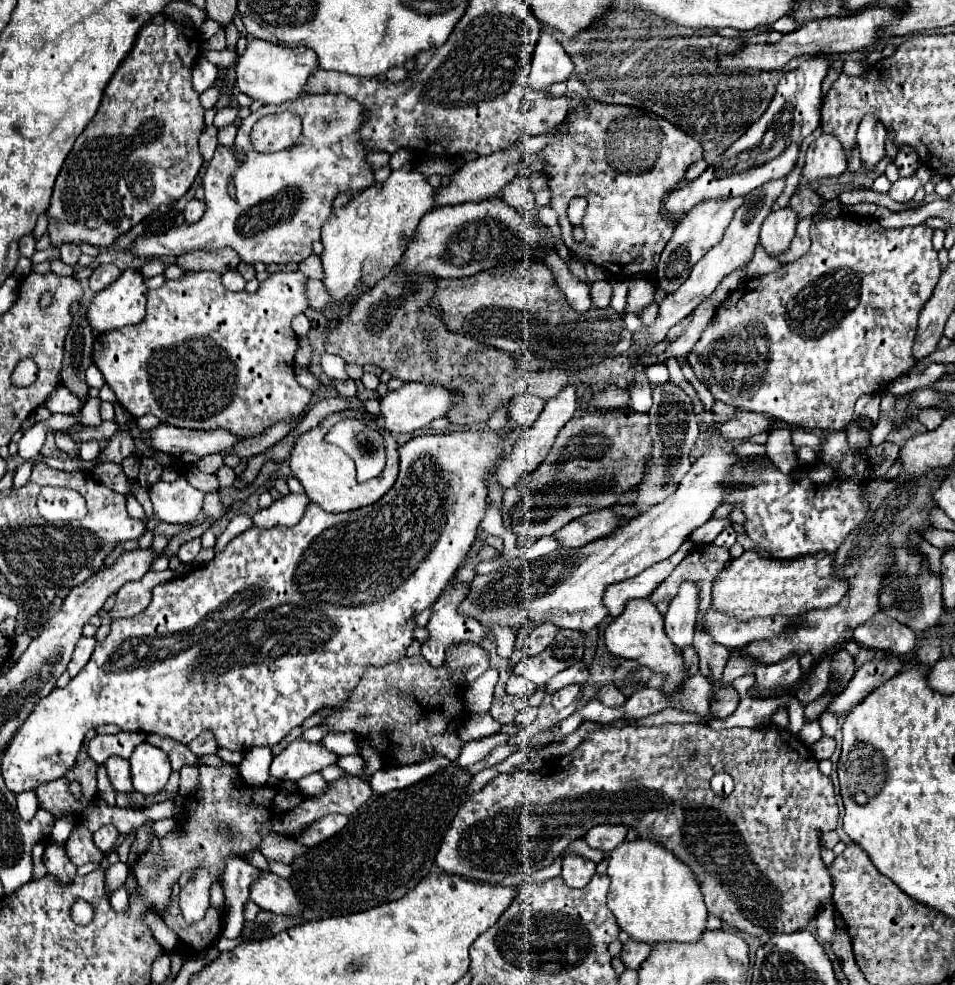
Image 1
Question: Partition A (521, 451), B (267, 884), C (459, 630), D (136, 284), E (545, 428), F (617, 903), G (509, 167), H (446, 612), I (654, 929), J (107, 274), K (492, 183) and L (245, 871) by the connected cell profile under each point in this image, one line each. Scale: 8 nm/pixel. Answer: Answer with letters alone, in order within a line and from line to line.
A E
B
C H
D
F I
G K
J
L

